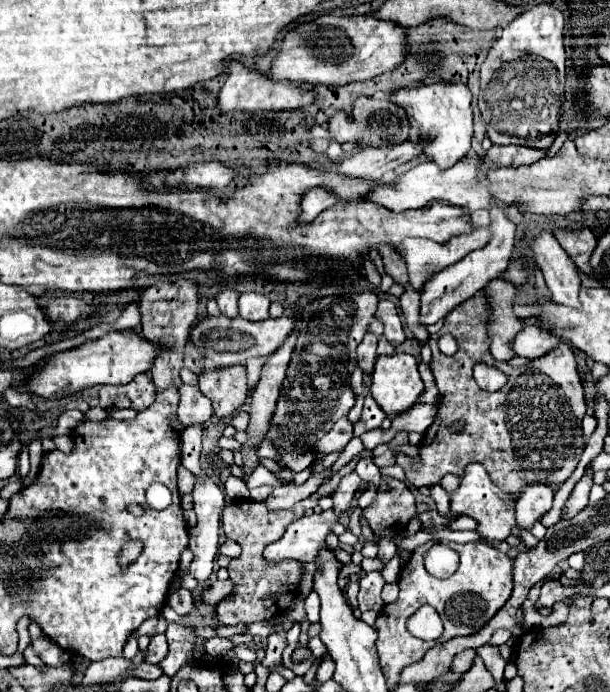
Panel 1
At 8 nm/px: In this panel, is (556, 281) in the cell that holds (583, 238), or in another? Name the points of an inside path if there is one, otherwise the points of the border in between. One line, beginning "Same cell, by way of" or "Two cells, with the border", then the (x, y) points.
Two cells, with the border (554, 233), (557, 241), (559, 241), (561, 247), (565, 249), (569, 257), (575, 262), (578, 270)

